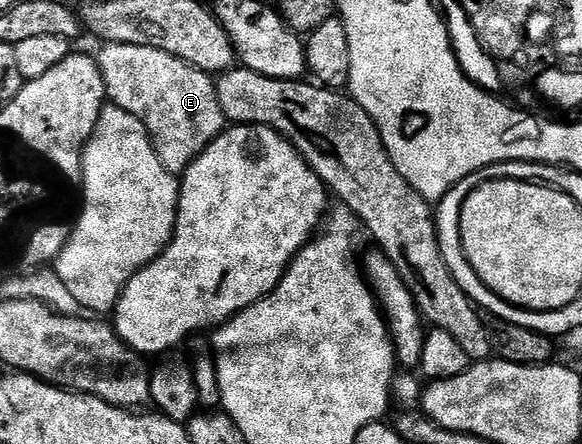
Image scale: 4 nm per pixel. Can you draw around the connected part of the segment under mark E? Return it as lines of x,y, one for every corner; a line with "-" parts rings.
106,43
101,48
102,50
96,53
96,60
104,75
107,98
124,111
128,111
128,115
136,115
136,119
144,123
156,155
160,163
164,163
167,171
175,175
185,173
186,168
224,132
228,125
224,111
220,107
215,78
204,70
197,69
195,65
180,60
176,55
165,53
156,47

